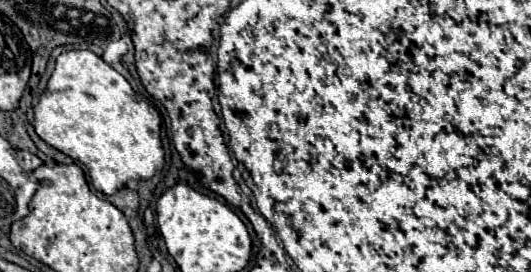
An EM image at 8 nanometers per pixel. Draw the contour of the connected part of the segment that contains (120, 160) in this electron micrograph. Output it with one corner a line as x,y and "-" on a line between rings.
65,51
57,57
55,71
49,77
47,89
35,107
33,127
45,143
85,165
93,187
105,195
113,195
115,191
123,189
131,179
151,179
165,165
165,153
159,139
159,113
133,91
133,87
121,73
117,73
93,51

